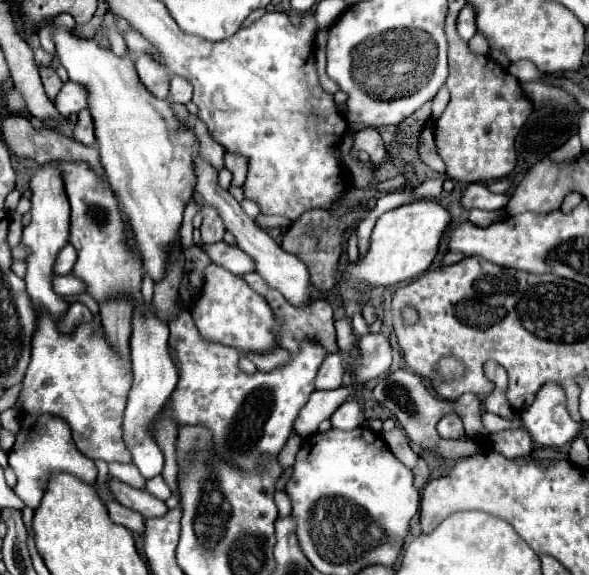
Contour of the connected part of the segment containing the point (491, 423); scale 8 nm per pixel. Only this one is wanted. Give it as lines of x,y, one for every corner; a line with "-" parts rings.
483,413
483,425
489,433
499,433
505,429
521,429
521,421
509,421
509,419
501,419
497,415
491,413

